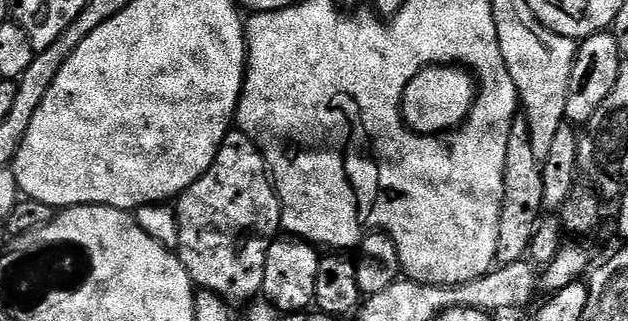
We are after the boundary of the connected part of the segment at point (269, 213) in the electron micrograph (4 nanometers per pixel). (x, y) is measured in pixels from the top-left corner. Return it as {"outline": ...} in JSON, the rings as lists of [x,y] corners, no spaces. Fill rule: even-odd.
{"outline":[[[231,129],[222,141],[212,168],[208,168],[208,172],[204,172],[204,176],[200,176],[200,180],[196,180],[196,184],[192,184],[177,199],[176,213],[180,228],[176,253],[195,287],[216,292],[230,304],[249,303],[257,299],[262,294],[268,248],[282,230],[282,201],[278,199],[266,157],[257,144],[241,130]]]}

